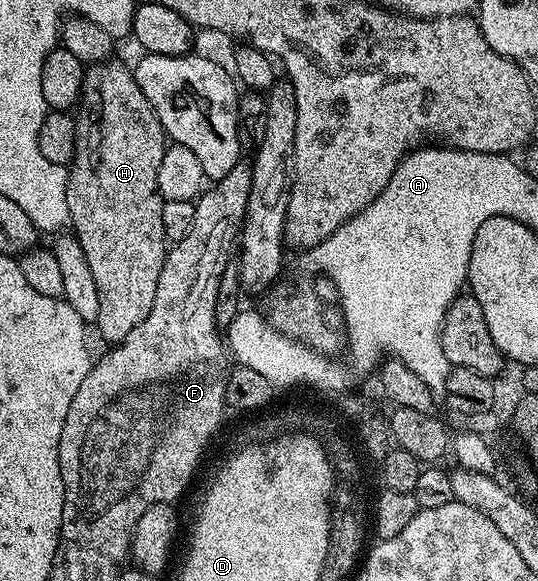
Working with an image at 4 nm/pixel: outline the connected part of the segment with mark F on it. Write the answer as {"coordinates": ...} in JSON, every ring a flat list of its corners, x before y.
{"coordinates":[[241,161,225,177,214,180,194,200,195,212,193,213,193,229,181,237,181,241,174,244,168,250,161,277,157,281,159,297,156,299,155,309,152,311,151,318,146,323,137,325,129,337,125,337,119,343,114,344,107,352,92,365,86,368,85,374,80,381,80,388,70,402,69,413,66,414,65,425,62,426,60,441,60,473,63,482,63,512,61,519,103,519,103,525,109,525,109,539,125,539,127,533,134,533,137,529,137,521,141,521,141,513,149,509,155,503,170,503,171,496,183,487,186,482,191,482,188,475,197,475,199,468,199,458,205,455,209,444,216,438,217,432,224,426,223,409,228,406,226,401,226,385,229,372,229,351,225,346,224,336,221,334,221,327,215,324,215,312,217,312,217,293,219,278,226,267,228,260,232,258,231,242,237,239,237,228,246,213,246,203,249,201,251,185,250,166]]}

